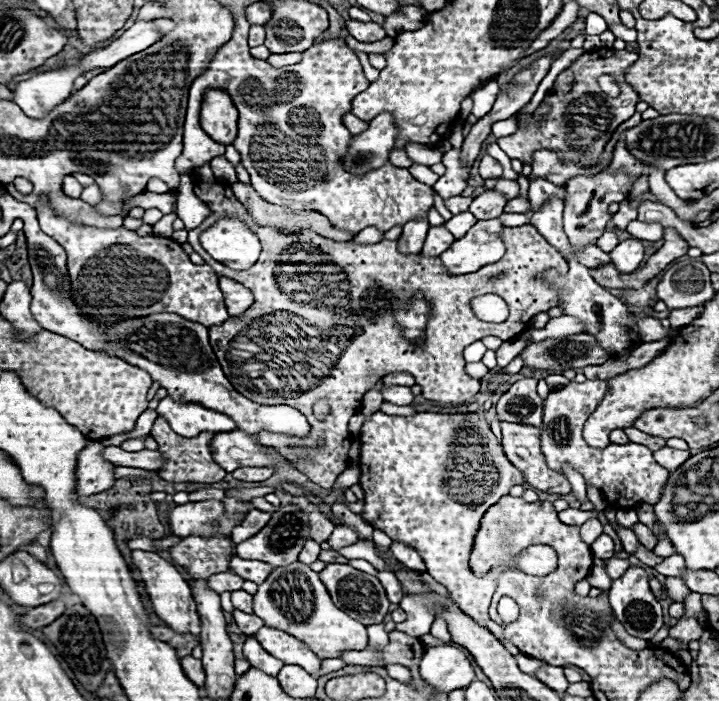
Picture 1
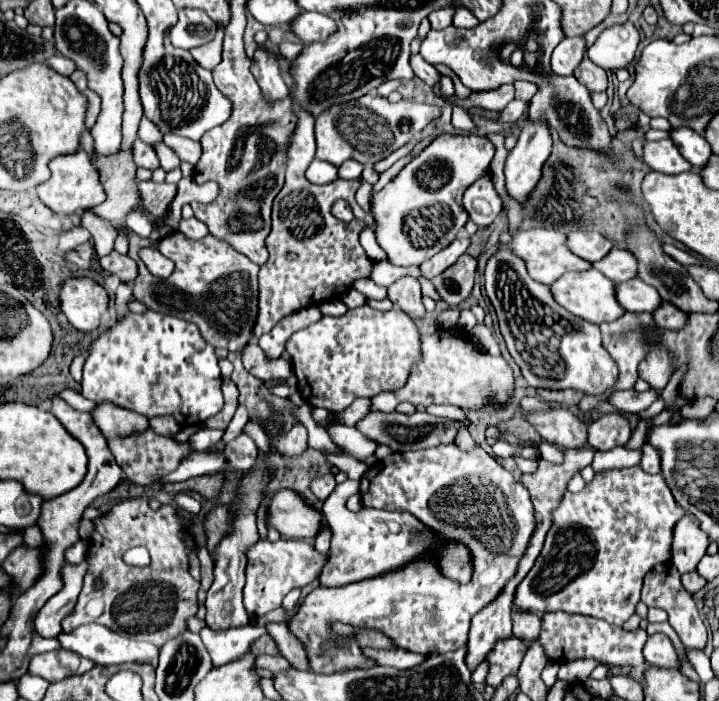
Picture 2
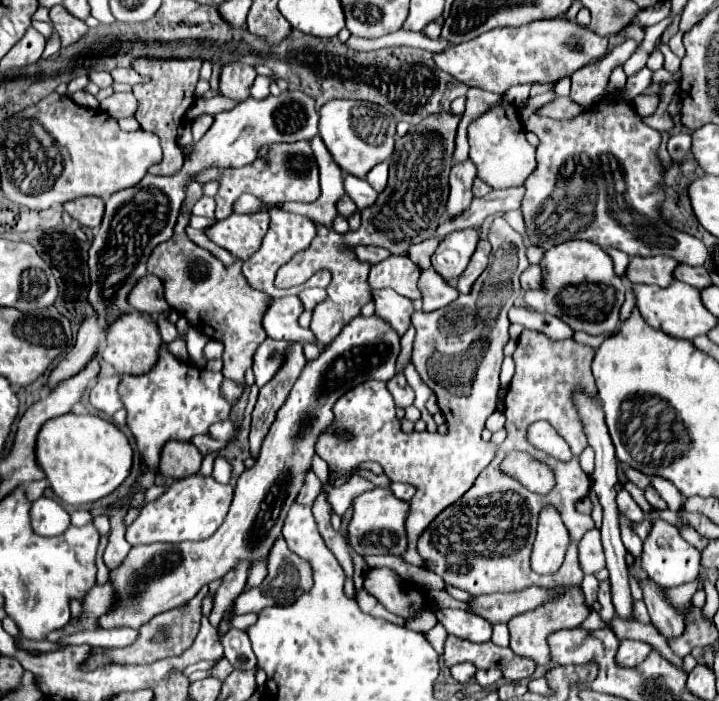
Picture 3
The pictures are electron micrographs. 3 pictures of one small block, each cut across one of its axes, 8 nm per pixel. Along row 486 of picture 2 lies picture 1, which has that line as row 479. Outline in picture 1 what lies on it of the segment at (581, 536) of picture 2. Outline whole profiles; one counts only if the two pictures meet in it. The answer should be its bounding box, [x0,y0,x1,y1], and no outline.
[540,380,668,508]

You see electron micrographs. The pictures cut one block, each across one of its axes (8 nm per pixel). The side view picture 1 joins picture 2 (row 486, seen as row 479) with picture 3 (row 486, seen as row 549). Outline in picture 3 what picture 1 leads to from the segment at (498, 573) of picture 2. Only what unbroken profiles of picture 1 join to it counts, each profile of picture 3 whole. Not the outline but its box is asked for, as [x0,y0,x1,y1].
[316,218,528,566]

